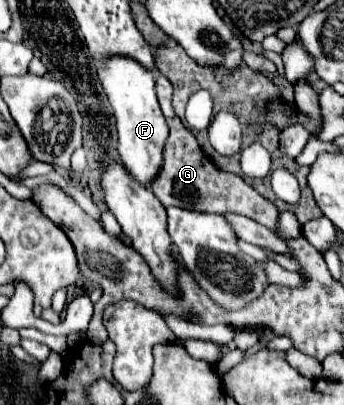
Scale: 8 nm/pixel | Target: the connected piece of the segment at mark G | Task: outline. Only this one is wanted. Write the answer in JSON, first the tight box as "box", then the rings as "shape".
{"box":[151,75,277,229],"shape":[[[157,75],[157,97],[161,103],[161,111],[167,119],[169,125],[169,137],[165,141],[163,149],[163,165],[157,177],[151,181],[151,191],[155,197],[165,205],[175,205],[175,207],[185,207],[191,211],[205,211],[205,213],[239,213],[245,215],[269,229],[275,229],[277,223],[277,207],[261,197],[251,185],[247,185],[239,175],[225,173],[215,163],[205,155],[205,151],[199,147],[197,139],[189,129],[183,127],[181,119],[175,115],[171,107],[171,95],[173,95],[173,85],[169,83],[167,77]]]}

